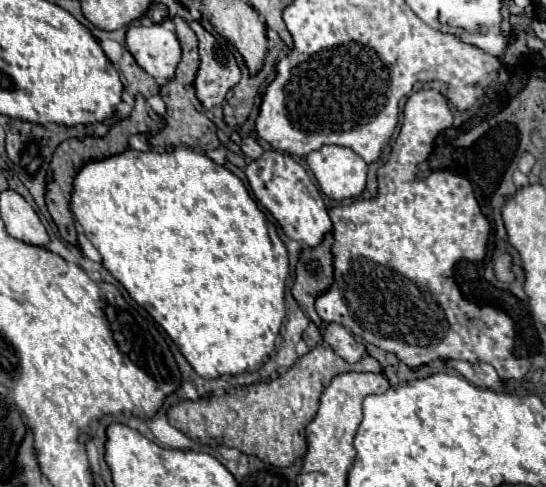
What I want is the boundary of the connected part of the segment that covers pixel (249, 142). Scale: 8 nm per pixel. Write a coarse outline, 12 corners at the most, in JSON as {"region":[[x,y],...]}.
{"region":[[253,135],[243,136],[239,146],[246,159],[264,152]]}

